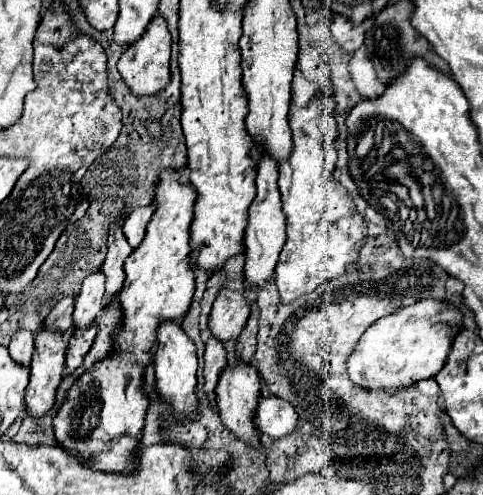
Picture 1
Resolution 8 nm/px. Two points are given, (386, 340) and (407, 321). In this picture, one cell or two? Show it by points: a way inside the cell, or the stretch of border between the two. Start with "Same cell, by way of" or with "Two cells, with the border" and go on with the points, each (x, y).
Same cell, by way of (401, 337)

